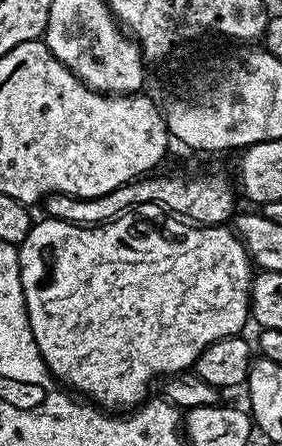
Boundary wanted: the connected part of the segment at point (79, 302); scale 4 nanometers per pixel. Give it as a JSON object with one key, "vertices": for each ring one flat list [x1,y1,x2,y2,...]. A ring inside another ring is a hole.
{"vertices":[[126,213,113,219,110,223,82,225,68,223,62,219,41,217,34,222,31,233,17,247,17,260,21,270,23,297,27,305,27,317,31,325,31,333,35,337,35,345,39,345,39,353,58,383,70,392,84,397,88,402,110,412,121,413,126,409,136,409,146,402,145,386,152,379,178,375,181,371,190,370,196,364,199,353,220,339,244,332,245,322,251,319,249,309,249,290,253,284,255,268,250,260,249,251,241,243,236,230,228,226,198,227,177,217,165,217,162,223,152,223,149,219,136,219,136,214]]}

